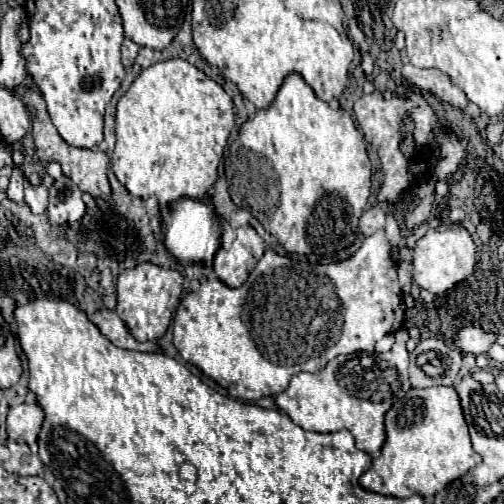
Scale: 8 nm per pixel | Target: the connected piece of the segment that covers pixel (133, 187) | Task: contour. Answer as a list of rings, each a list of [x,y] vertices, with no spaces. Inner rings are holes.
[[[185,59],[159,61],[143,69],[139,77],[131,83],[129,91],[117,103],[117,143],[111,155],[111,169],[131,195],[141,199],[155,195],[161,207],[167,207],[181,197],[203,199],[217,181],[217,165],[223,157],[223,149],[227,145],[233,125],[233,101],[217,81],[207,77],[201,69]]]

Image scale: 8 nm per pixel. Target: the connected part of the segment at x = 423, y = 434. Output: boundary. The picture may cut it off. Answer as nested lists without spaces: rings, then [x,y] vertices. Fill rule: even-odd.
[[[453,387],[411,389],[385,413],[385,443],[359,483],[373,493],[391,497],[431,497],[447,483],[471,471],[481,457],[473,451],[459,395]]]

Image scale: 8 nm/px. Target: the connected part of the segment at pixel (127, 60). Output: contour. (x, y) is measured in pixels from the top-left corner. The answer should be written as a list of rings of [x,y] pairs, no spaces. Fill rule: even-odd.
[[[125,39],[125,41],[123,41],[123,47],[121,47],[123,65],[125,65],[125,67],[129,67],[129,65],[135,61],[137,53],[139,53],[139,45],[135,45],[131,39]]]

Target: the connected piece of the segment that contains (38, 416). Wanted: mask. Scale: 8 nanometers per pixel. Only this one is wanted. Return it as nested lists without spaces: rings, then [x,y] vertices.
[[[21,403],[9,409],[7,415],[7,435],[13,441],[23,441],[31,447],[31,451],[37,449],[37,435],[41,431],[41,423],[43,423],[43,409],[33,403]]]

